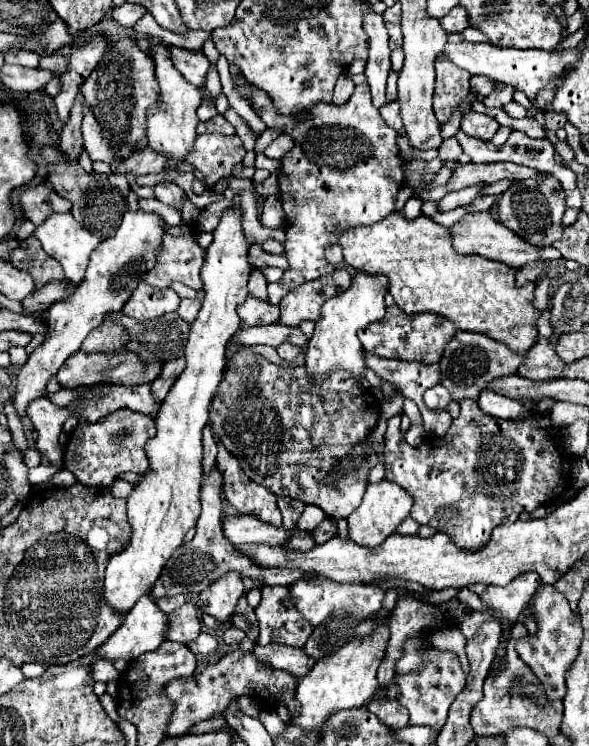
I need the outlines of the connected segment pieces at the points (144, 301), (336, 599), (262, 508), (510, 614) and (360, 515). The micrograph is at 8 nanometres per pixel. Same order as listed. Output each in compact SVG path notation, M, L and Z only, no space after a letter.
M141 282L133 290L131 298L125 302L121 312L139 322L149 322L163 314L175 312L177 308L179 308L179 296L175 294L175 290L171 290L171 288L161 290L161 288L153 288L149 284Z
M319 576L311 578L311 580L299 580L289 590L291 590L291 596L293 596L293 602L295 602L297 610L313 626L321 624L327 618L327 614L331 610L337 610L337 608L351 610L351 612L355 612L359 616L361 614L371 616L373 612L377 612L381 608L381 600L385 596L385 590L381 590L375 584L339 584L339 582L333 582L329 578L319 578Z
M219 442L219 454L217 454L217 468L223 472L225 496L239 514L255 516L261 522L267 522L275 528L283 526L281 512L277 508L277 498L263 486L251 482L245 476L245 472L241 472L237 458L229 456L229 452L225 452L221 442Z
M525 572L503 588L487 586L487 590L481 594L481 600L487 606L499 610L503 614L503 618L515 620L519 616L519 612L529 604L531 596L539 588L539 584L541 584L541 578L537 576L537 572Z
M389 480L369 484L361 506L347 518L347 522L349 522L349 538L355 544L361 544L361 546L367 546L367 548L379 546L409 516L411 506L413 506L413 498L401 486L397 486L397 484L389 482Z

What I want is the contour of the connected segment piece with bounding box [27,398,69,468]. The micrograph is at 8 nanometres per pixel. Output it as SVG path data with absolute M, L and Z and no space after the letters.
M35 398L27 406L27 416L35 424L35 430L39 432L37 438L37 450L45 456L47 462L61 468L63 466L63 448L59 444L59 434L63 430L63 422L69 416L65 408L55 406L47 398Z

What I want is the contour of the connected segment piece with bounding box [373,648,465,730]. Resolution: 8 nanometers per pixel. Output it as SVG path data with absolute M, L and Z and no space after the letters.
M423 648L425 664L419 672L409 674L395 674L393 680L387 686L381 686L373 698L377 700L395 700L403 704L409 710L409 722L429 726L433 730L441 730L447 712L455 700L455 696L465 688L465 672L461 668L461 662L455 652L449 650L437 650L437 648Z

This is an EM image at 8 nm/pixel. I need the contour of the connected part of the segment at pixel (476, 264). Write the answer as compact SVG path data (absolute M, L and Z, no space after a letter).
M399 212L389 214L385 220L371 224L371 226L357 226L349 232L343 232L339 238L345 254L345 262L355 270L369 272L369 274L383 274L389 278L389 292L395 298L397 306L407 314L417 312L439 312L447 320L455 322L457 330L479 332L497 342L503 342L509 350L523 354L537 342L537 318L541 316L539 310L533 306L533 290L535 284L529 282L523 288L517 288L515 274L517 268L507 264L487 260L481 256L461 256L455 252L451 244L451 230L435 224L427 216L419 216L415 220L405 220Z

